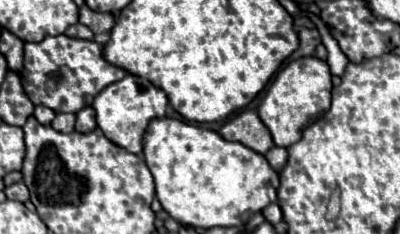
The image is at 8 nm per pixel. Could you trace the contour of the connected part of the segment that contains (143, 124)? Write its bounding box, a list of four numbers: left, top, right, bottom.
[93,74,169,154]

